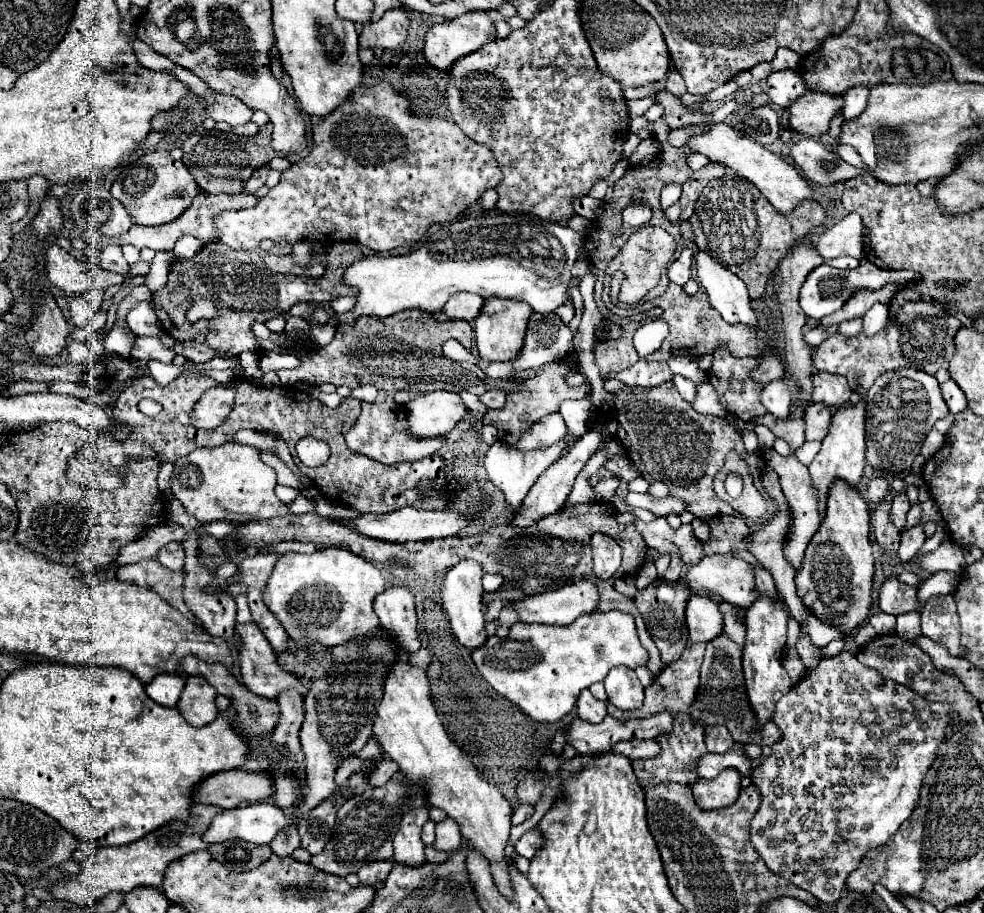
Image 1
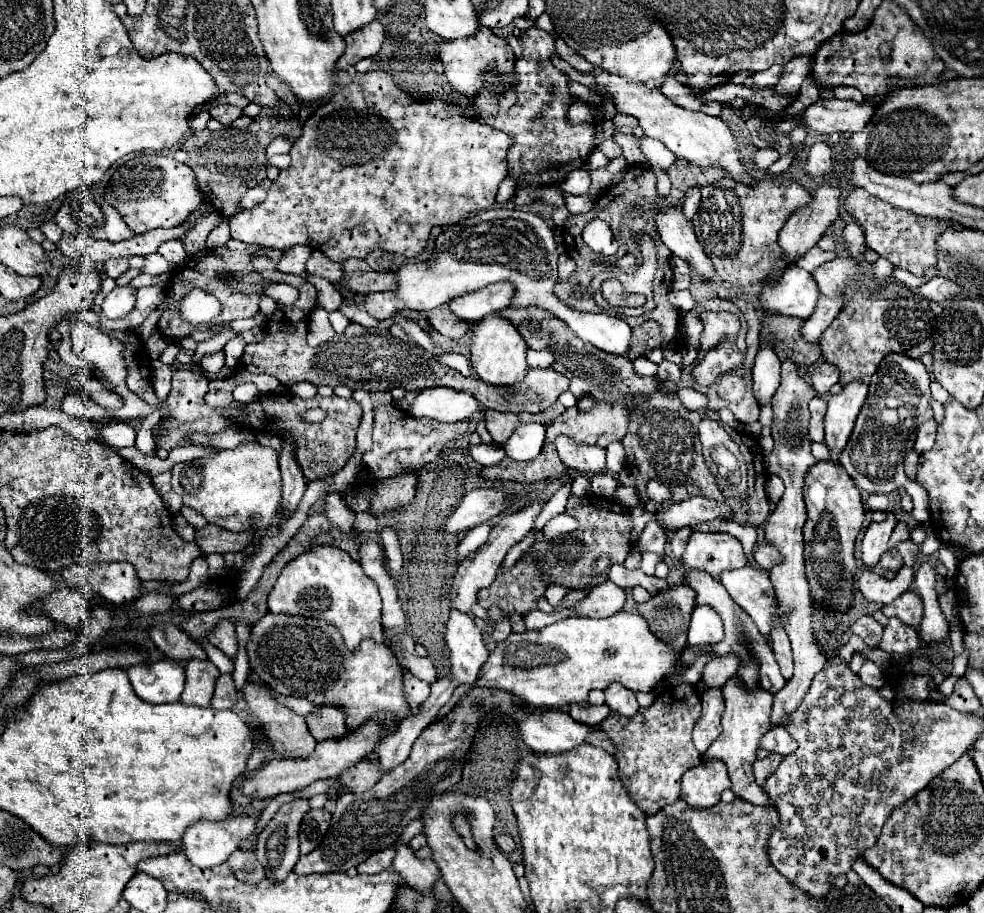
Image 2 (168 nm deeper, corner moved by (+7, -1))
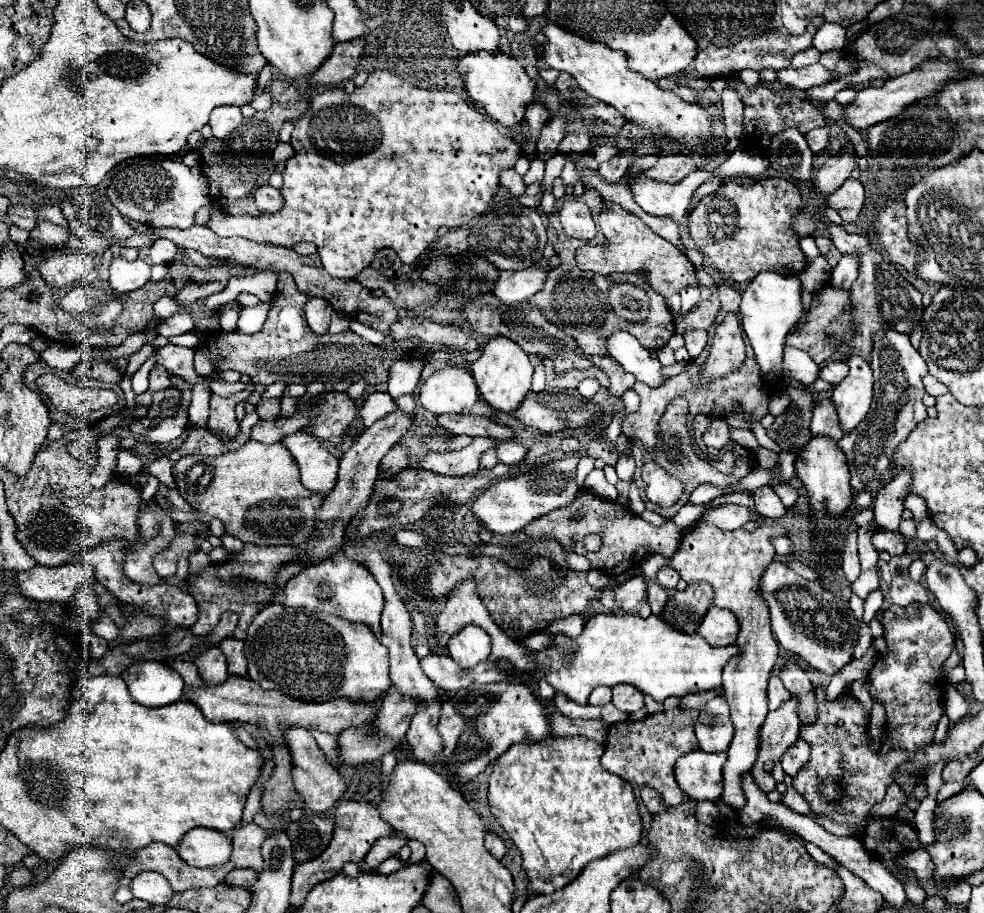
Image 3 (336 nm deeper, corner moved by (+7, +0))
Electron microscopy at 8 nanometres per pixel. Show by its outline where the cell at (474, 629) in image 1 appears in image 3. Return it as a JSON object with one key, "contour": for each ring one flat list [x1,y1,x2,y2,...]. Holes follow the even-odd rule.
{"contour":[[466,625,448,643,450,657,462,667,472,667,478,665,480,661,486,661,490,657,490,649,492,649,490,635,476,625]]}

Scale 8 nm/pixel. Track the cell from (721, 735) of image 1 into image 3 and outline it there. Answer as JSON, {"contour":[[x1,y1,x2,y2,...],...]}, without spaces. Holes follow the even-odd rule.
{"contour":[[722,695,704,705,696,723,696,737,700,749,706,753,722,753,728,749,734,735,730,721,730,709]]}

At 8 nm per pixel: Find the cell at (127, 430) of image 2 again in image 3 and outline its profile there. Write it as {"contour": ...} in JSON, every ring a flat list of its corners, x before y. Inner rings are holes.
{"contour":[[132,449,122,451,122,453,118,455,118,465,116,465,116,469,118,469,118,473,120,473,120,475,132,477,132,475,140,473,140,471,142,471,142,467,144,467,142,459,140,459]]}

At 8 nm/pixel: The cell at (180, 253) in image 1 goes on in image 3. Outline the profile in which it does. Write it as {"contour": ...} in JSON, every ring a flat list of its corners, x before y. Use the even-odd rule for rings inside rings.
{"contour":[[156,239,152,245,150,245,150,263,162,263,162,265,168,265,174,255,178,253,176,249,176,243,168,241,168,239]]}

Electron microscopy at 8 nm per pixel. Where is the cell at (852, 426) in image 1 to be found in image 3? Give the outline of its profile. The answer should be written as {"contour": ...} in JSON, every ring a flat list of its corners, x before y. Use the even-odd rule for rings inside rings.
{"contour":[[860,355,848,357,850,373,832,391,832,401,836,405,840,425,844,431,852,431,870,411,874,399,874,377,870,363]]}

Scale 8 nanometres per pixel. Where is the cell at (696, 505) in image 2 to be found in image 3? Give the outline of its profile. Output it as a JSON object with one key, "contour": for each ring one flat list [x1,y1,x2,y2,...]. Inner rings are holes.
{"contour":[[722,505,722,507,710,509,700,517,700,523,710,523,720,529,740,529,750,521,762,523,762,517,750,507,740,507,740,505]]}

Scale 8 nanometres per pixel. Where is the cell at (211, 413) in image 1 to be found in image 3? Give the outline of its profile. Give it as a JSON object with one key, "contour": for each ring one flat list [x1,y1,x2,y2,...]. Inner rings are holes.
{"contour":[[248,383,248,391,242,391,238,395,232,395,228,399,212,395,210,397,210,417,208,417,208,425,212,429,224,431,224,433,236,433,238,431,238,423,236,423,236,403,248,399,254,393,254,383]]}

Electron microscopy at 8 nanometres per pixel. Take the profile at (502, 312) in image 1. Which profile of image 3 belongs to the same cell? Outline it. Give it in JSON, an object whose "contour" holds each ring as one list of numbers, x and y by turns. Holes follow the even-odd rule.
{"contour":[[494,337,490,339,490,343,484,347,484,353,478,361,474,361,470,365,478,391,482,395,482,399,492,407,498,409,502,413,512,413,520,407,520,403,524,401,524,397,530,391,530,383,532,383,532,361,528,357,528,353,522,351,520,345,516,345,514,341,508,341,506,337]]}

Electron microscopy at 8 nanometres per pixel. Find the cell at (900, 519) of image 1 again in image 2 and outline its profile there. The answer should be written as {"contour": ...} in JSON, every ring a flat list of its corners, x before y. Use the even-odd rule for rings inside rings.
{"contour":[[886,512,884,522,872,522,862,538,862,562,870,568,876,566,880,560,880,554,888,550,888,538,896,526,896,514]]}

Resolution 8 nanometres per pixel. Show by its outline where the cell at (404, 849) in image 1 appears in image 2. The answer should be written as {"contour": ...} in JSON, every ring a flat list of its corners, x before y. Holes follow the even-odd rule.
{"contour":[[396,842,396,858,394,858,394,870,400,874,400,878,416,888,416,890,432,890,436,878,440,876,438,866,434,864,434,860,422,860,414,854,414,850,404,844,404,842]]}

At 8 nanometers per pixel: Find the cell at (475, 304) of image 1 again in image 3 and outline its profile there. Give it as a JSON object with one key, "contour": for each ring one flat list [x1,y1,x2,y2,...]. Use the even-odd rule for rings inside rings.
{"contour":[[546,259,522,271,502,271,500,279,494,285,494,297,498,297,508,305,528,301,534,293,542,289,546,275,548,275]]}

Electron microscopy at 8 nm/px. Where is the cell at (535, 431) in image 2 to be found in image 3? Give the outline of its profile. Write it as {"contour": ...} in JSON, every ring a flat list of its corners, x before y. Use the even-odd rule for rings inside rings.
{"contour":[[502,441,496,445,496,455,498,455,498,463,514,465,514,463,520,463,524,459,526,451,516,441]]}

